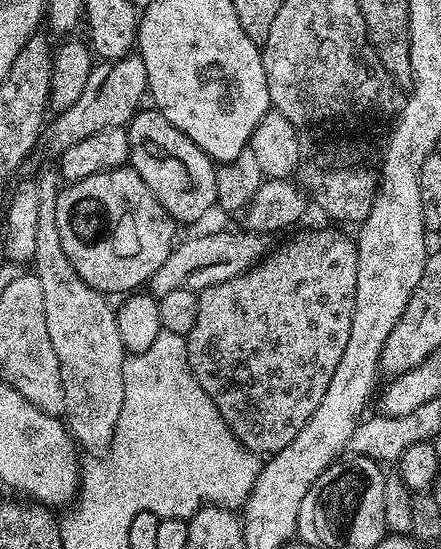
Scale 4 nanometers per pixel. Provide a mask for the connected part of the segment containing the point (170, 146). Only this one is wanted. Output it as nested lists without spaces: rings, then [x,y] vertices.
[[[140,110],[136,112],[131,123],[126,125],[127,137],[129,138],[129,167],[141,178],[141,182],[145,182],[145,186],[149,186],[153,198],[157,198],[157,202],[161,202],[161,206],[171,215],[172,220],[180,225],[191,224],[194,220],[201,219],[211,207],[213,209],[216,207],[216,161],[210,160],[188,136],[181,134],[181,130],[177,130],[177,126],[169,123],[158,110],[150,111]]]

